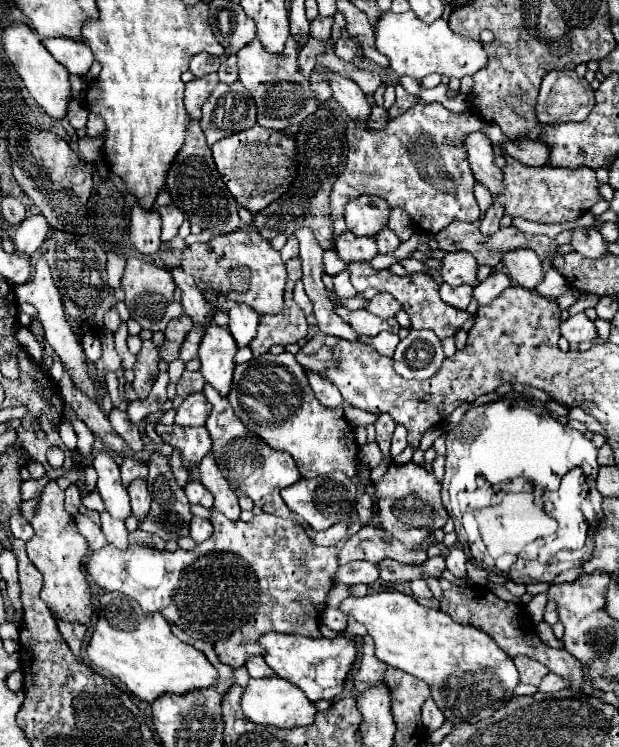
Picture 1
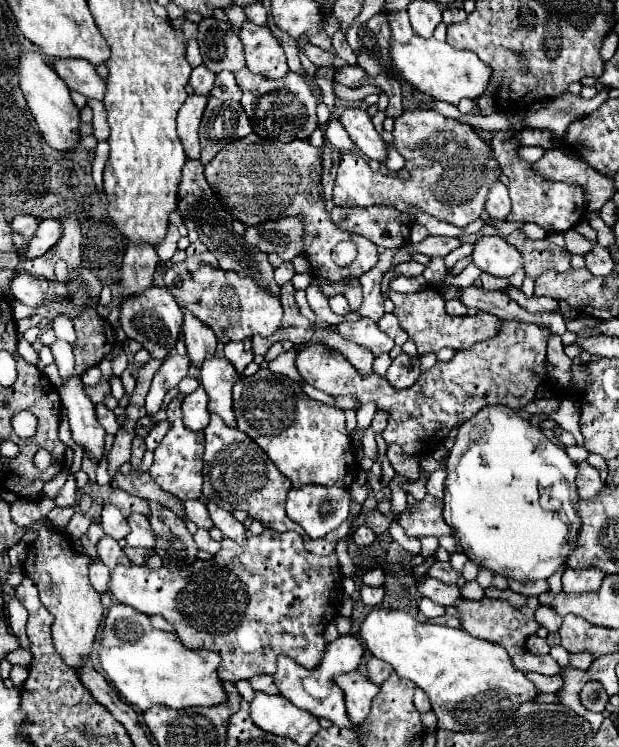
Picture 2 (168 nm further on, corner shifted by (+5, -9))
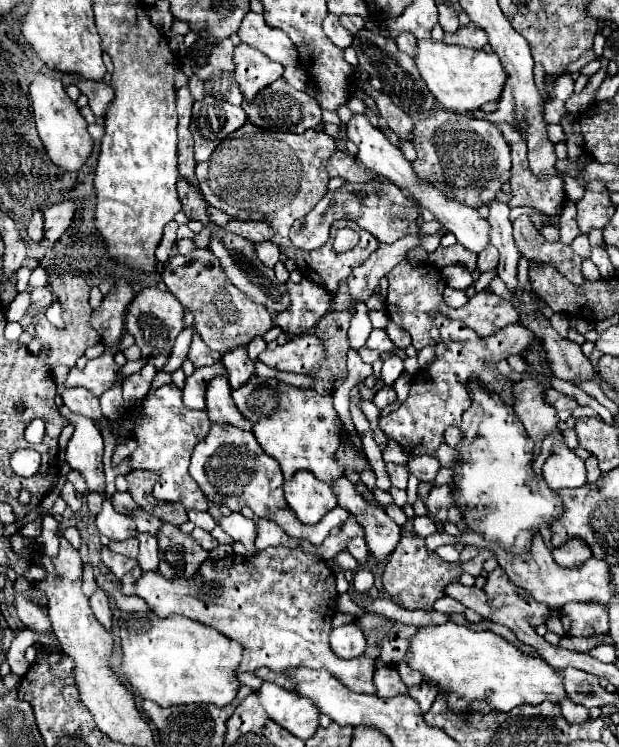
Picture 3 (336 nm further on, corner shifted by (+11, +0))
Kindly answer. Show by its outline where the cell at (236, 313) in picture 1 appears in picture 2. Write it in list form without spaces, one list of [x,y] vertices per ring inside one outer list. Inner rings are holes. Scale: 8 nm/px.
[[[251,340],[245,342],[231,342],[225,344],[225,358],[235,366],[237,374],[243,376],[243,370],[247,368],[249,362],[253,362],[253,350],[251,350]]]

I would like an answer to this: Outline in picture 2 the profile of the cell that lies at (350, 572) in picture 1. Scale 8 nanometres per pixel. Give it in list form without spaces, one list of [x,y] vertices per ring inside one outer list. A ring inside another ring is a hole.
[[[371,568],[369,572],[363,574],[363,584],[373,586],[373,588],[383,586],[383,580],[385,580],[385,572],[381,568]]]

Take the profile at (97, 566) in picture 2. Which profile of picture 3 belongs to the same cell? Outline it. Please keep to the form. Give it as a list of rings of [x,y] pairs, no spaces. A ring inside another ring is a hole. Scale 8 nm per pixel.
[[[97,589],[93,595],[91,595],[91,609],[93,609],[93,613],[95,613],[95,617],[105,625],[105,629],[107,631],[111,631],[113,629],[113,625],[111,625],[111,609],[109,609],[109,599],[107,599],[107,593],[105,591],[101,591],[101,589]]]

